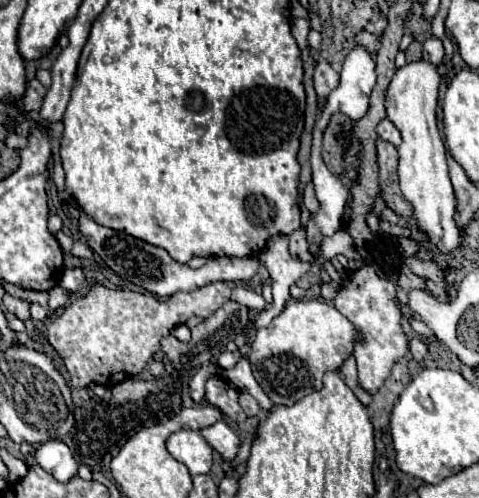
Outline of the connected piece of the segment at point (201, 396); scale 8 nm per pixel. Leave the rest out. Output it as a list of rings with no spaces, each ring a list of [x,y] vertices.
[[[213,364],[201,366],[197,372],[193,372],[189,376],[189,396],[193,402],[201,404],[205,400],[205,382],[211,376],[217,376],[217,366],[213,366]]]

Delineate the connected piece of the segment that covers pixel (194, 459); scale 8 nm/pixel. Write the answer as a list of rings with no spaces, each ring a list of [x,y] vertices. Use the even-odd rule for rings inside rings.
[[[179,430],[169,436],[167,450],[179,462],[185,462],[191,476],[207,474],[213,464],[213,448],[195,430]]]

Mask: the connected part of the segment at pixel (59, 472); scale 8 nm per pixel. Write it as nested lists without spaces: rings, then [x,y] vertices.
[[[47,440],[35,450],[37,464],[53,474],[59,482],[67,482],[71,476],[77,474],[77,460],[73,458],[71,450],[61,440]]]

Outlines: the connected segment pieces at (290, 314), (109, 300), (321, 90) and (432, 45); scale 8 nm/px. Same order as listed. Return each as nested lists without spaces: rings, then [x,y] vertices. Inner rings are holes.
[[[319,298],[289,300],[283,312],[275,316],[269,326],[259,328],[251,342],[249,362],[255,380],[273,404],[291,406],[311,390],[319,390],[327,370],[337,370],[343,364],[345,356],[353,352],[355,336],[355,328],[335,306]]]
[[[213,282],[207,284],[195,292],[177,292],[169,296],[165,302],[159,300],[153,294],[141,294],[133,290],[121,290],[121,288],[105,288],[101,284],[93,284],[93,288],[83,296],[77,298],[71,306],[65,308],[61,316],[57,316],[49,328],[47,328],[47,340],[63,360],[63,366],[69,372],[71,386],[75,388],[87,388],[89,384],[103,384],[103,386],[115,386],[127,378],[137,378],[147,364],[153,360],[153,354],[161,350],[161,338],[169,336],[169,332],[185,324],[191,316],[209,318],[219,306],[223,306],[231,298],[231,286],[227,282]]]
[[[319,60],[315,66],[313,80],[315,80],[315,92],[317,92],[319,100],[325,100],[327,94],[331,90],[335,90],[335,86],[339,84],[339,74],[331,68],[331,64],[327,60]]]
[[[437,38],[425,40],[425,44],[423,44],[423,60],[427,60],[427,62],[437,66],[437,64],[441,64],[443,56],[445,56],[445,52],[443,52],[441,40],[437,40]]]

